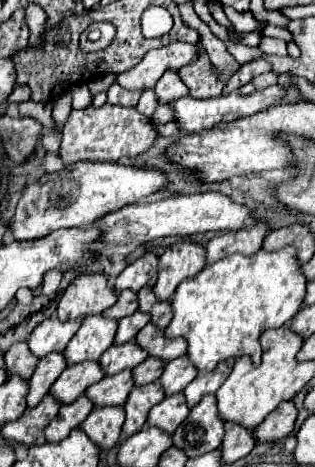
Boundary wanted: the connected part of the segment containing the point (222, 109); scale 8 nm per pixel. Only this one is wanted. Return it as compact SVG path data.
M277 83L273 87L267 87L263 91L255 91L253 95L237 95L237 93L229 93L227 97L213 97L213 99L193 99L193 97L183 97L183 99L177 99L173 101L173 109L175 109L175 117L177 117L177 123L181 125L181 131L187 131L187 133L195 133L195 131L207 131L207 129L213 129L221 123L231 123L231 121L237 121L237 119L243 119L243 117L251 117L259 111L265 111L267 107L271 105L277 105L283 101L287 93L287 85L285 83Z

